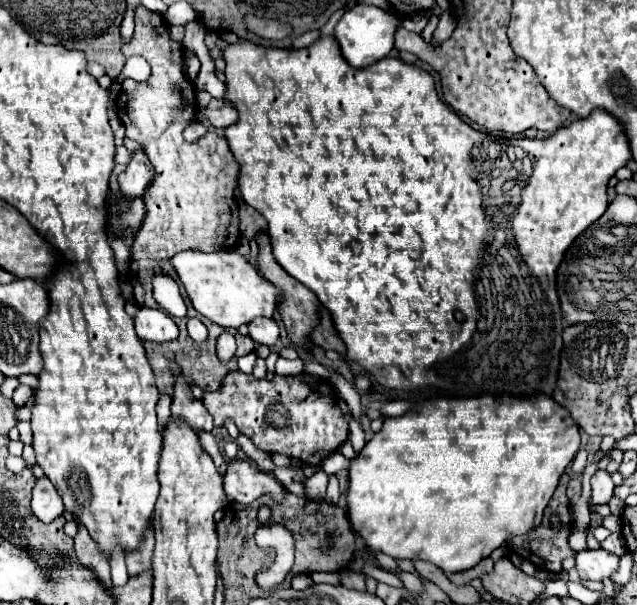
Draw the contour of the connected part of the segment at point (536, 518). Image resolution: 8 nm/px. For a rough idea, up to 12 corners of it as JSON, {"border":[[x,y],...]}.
{"border":[[548,396],[432,398],[348,470],[368,552],[474,568],[578,446]]}

